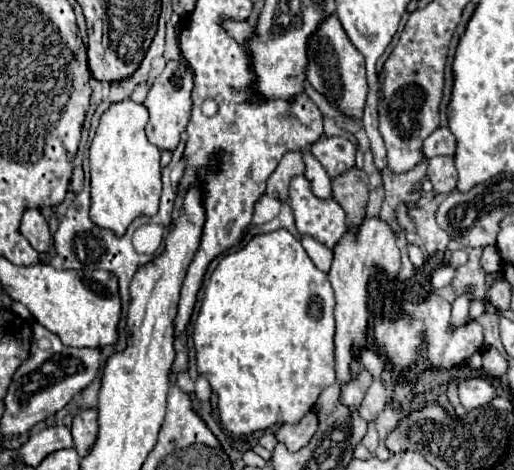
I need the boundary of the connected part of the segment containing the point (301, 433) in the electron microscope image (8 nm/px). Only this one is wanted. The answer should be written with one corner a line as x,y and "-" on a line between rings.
309,412
299,424
281,426
281,430
277,432
277,440
287,444
287,448
291,452
295,452
295,450
303,448
311,440
315,430
317,430
317,416
315,416
315,412

